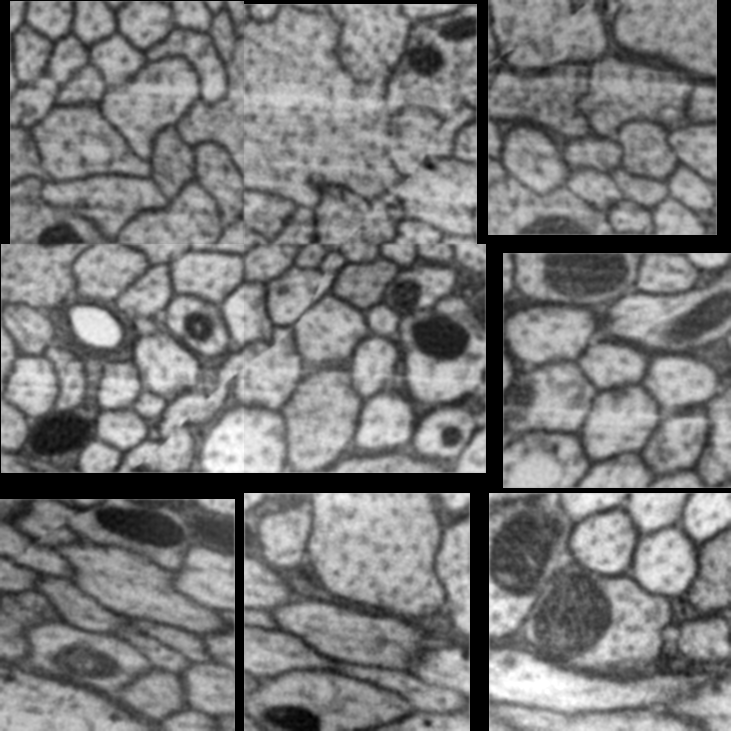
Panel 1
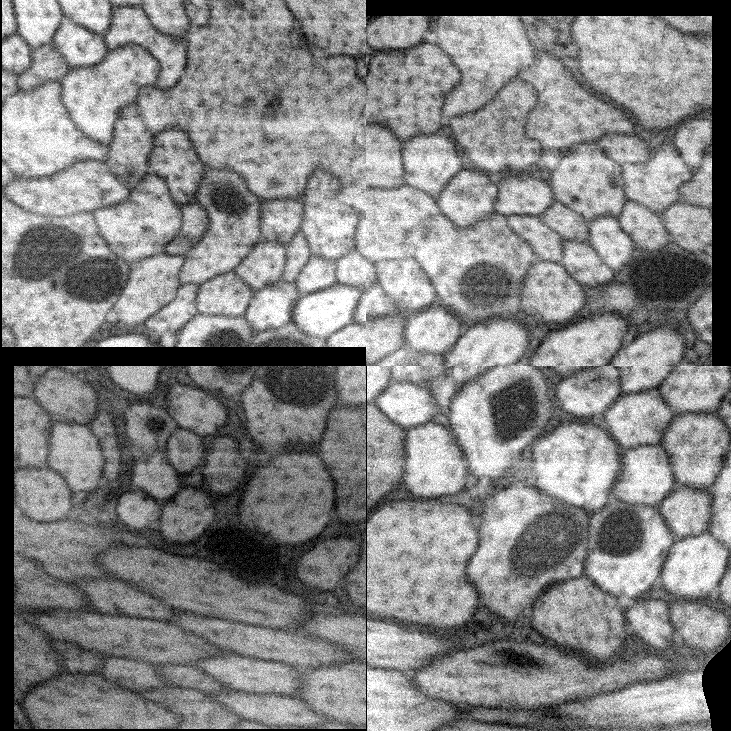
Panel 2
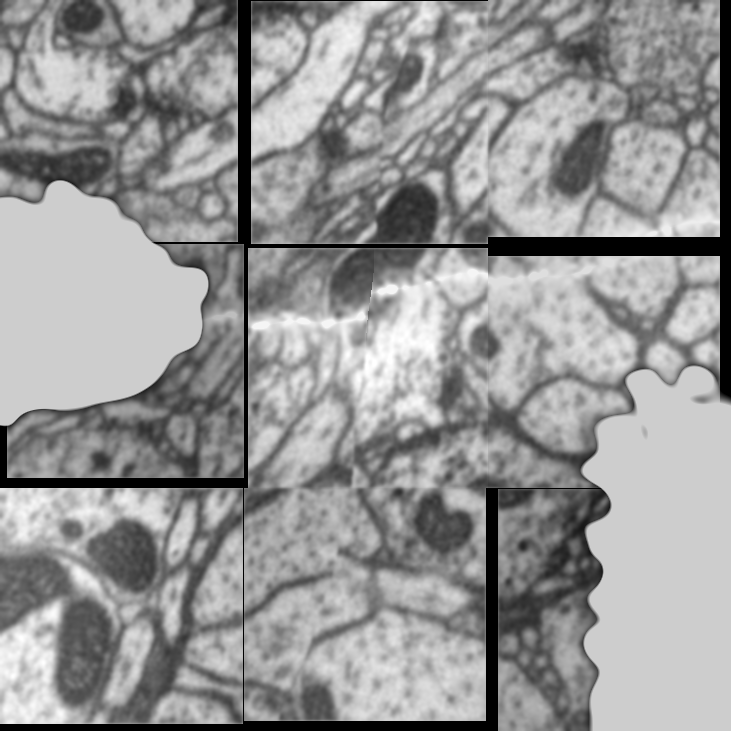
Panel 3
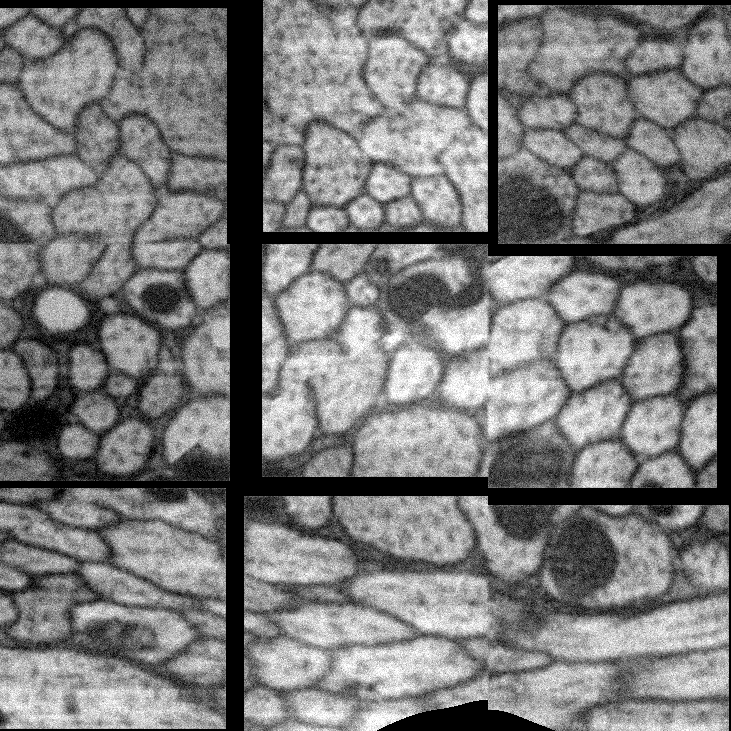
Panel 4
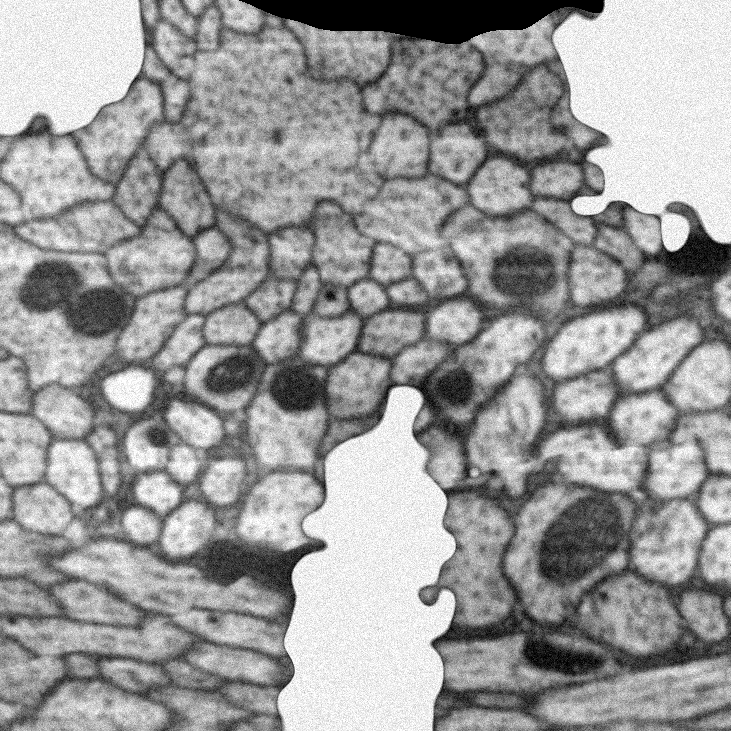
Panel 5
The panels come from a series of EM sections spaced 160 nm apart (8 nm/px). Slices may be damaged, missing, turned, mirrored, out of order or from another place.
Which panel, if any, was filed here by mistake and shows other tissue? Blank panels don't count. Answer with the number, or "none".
3

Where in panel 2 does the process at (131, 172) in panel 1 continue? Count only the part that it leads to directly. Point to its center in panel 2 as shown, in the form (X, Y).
(34, 133)

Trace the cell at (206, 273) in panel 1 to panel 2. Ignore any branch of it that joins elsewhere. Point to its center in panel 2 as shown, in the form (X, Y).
(228, 294)

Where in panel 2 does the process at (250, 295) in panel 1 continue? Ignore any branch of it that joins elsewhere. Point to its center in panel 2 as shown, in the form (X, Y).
(272, 307)

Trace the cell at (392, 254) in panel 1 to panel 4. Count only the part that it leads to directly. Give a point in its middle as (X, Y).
(363, 213)

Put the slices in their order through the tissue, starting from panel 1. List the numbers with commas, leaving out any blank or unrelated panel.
1, 4, 5, 2

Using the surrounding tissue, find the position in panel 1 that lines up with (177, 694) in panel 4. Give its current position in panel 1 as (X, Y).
(164, 730)

